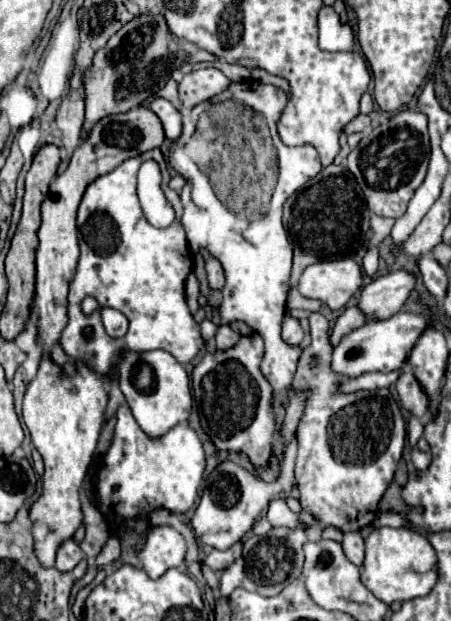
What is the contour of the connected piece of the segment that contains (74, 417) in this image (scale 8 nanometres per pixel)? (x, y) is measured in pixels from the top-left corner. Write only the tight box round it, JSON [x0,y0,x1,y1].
[24,359,106,567]

